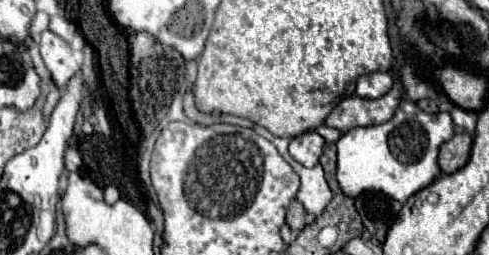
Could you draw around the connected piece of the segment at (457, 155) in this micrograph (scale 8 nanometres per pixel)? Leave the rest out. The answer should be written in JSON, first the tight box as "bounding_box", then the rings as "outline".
{"bounding_box":[438,134,472,174],"outline":[[[456,134],[452,140],[444,142],[438,156],[442,174],[454,174],[456,170],[460,170],[468,162],[470,146],[472,146],[470,134]]]}

